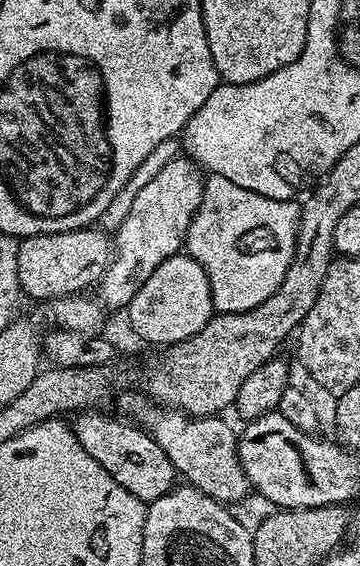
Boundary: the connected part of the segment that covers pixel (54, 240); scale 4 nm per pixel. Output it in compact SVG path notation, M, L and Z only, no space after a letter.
M98 226L78 228L72 232L61 234L45 234L44 236L24 236L18 241L19 253L17 254L17 274L19 286L24 293L27 292L35 300L54 302L63 296L74 296L88 291L87 287L98 285L103 279L107 265L113 259L113 240L108 233Z

